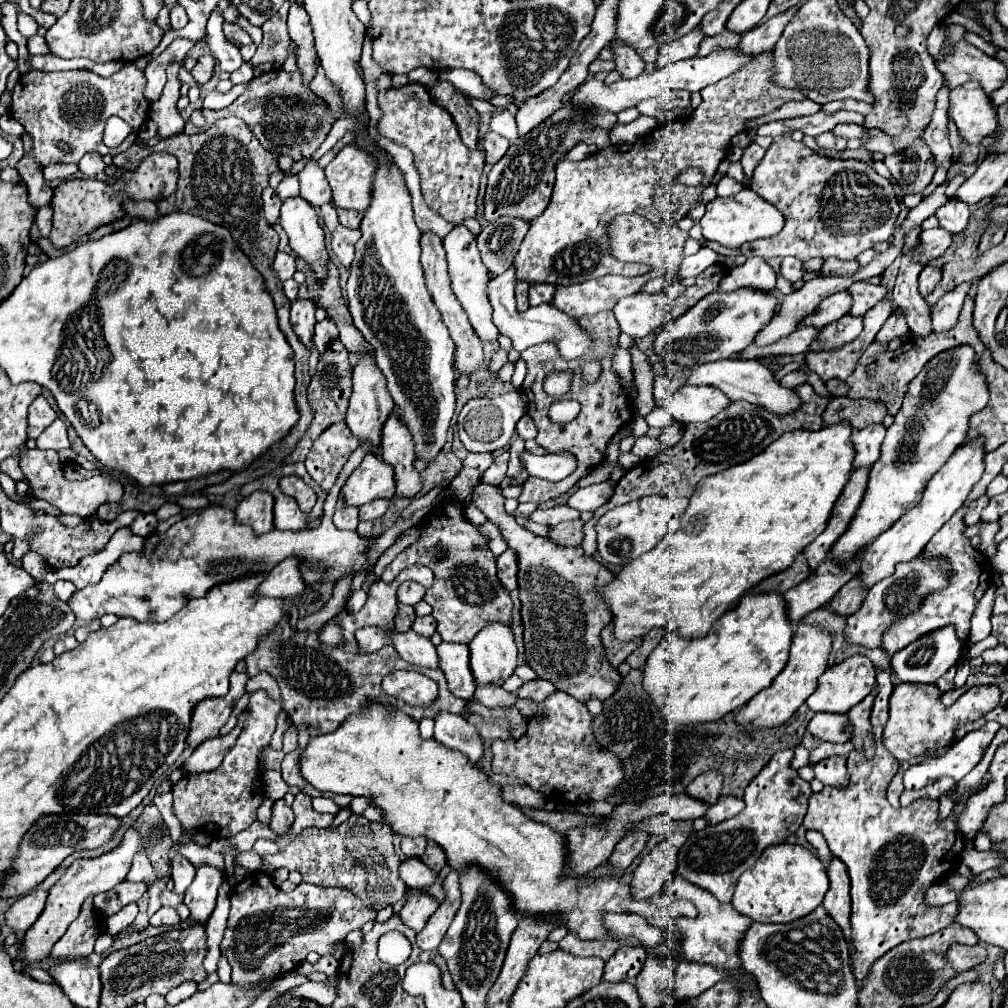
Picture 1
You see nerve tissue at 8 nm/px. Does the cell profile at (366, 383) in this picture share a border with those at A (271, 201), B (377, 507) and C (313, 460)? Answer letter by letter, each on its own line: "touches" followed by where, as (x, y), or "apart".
A: apart
B: apart
C: touches (352, 431)

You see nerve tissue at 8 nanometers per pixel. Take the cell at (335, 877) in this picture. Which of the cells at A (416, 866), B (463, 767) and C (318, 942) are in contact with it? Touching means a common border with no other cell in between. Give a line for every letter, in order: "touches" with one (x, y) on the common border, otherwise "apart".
A: touches (400, 876)
B: touches (390, 827)
C: touches (343, 887)

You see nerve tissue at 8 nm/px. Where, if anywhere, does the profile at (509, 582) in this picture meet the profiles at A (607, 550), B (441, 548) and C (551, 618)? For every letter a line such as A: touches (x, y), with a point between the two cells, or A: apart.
A: apart
B: touches (498, 578)
C: touches (516, 565)

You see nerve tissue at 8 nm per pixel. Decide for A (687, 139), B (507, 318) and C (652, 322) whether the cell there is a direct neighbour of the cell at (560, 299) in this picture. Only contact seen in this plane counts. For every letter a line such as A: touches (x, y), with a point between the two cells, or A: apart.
A: touches (601, 277)
B: touches (562, 310)
C: touches (623, 297)

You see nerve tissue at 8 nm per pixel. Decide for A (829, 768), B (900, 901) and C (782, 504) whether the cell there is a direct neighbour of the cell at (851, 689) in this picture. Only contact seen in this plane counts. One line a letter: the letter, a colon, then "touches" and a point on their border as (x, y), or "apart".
A: apart
B: touches (875, 680)
C: apart

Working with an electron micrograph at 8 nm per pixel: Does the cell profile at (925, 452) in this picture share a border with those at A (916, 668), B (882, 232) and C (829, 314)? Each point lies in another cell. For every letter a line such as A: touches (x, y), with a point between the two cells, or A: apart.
A: apart
B: apart
C: apart

